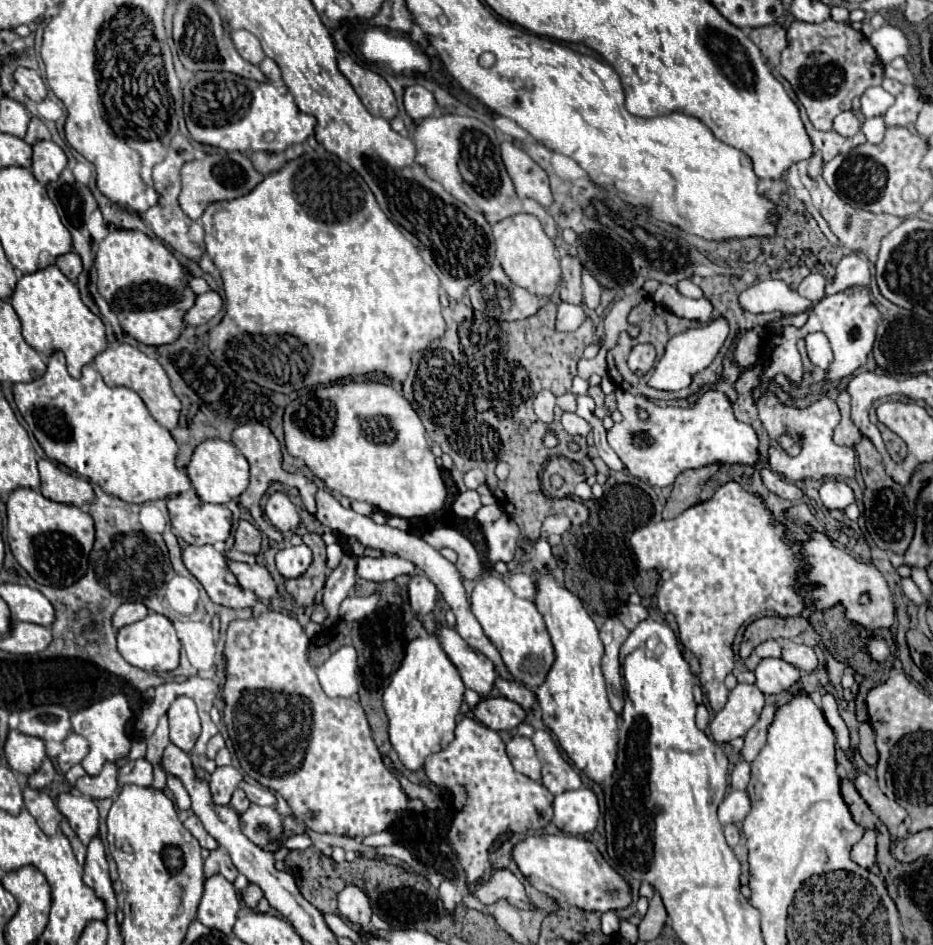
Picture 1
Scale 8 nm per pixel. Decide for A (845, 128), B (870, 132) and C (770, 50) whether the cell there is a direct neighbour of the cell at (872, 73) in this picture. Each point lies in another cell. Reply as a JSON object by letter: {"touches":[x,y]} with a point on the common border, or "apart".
{"A":{"touches":[838,114]},"B":"apart","C":{"touches":[785,48]}}

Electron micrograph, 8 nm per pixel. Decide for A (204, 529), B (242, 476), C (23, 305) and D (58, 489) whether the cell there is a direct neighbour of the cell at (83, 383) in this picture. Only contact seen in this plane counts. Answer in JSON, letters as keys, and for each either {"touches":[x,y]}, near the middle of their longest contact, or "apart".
{"A":{"touches":[177,494]},"B":{"touches":[190,482]},"C":{"touches":[66,365]},"D":{"touches":[84,477]}}

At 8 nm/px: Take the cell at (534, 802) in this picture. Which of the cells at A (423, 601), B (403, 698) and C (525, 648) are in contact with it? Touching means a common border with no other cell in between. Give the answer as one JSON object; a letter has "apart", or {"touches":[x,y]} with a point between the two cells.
{"A":"apart","B":{"touches":[443,748]},"C":"apart"}

